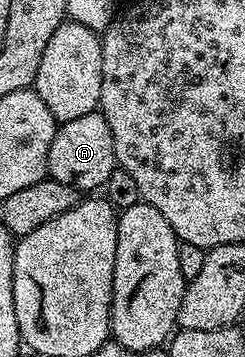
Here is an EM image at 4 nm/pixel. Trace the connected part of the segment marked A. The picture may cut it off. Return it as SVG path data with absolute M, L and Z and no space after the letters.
M100 111L83 114L83 118L66 120L58 127L51 142L51 150L47 154L47 166L48 175L59 182L67 182L67 186L75 186L82 190L104 189L107 178L111 178L113 169L118 167L118 162L115 158L111 126L107 126Z

